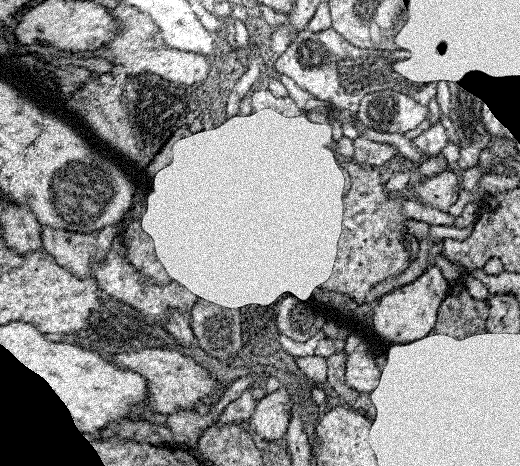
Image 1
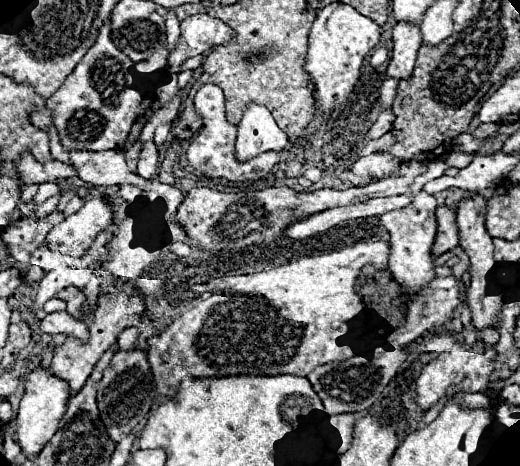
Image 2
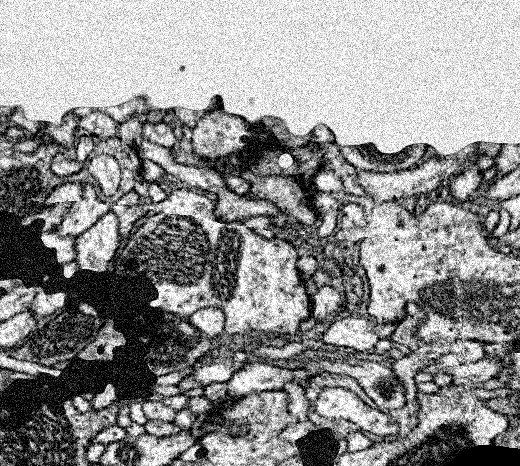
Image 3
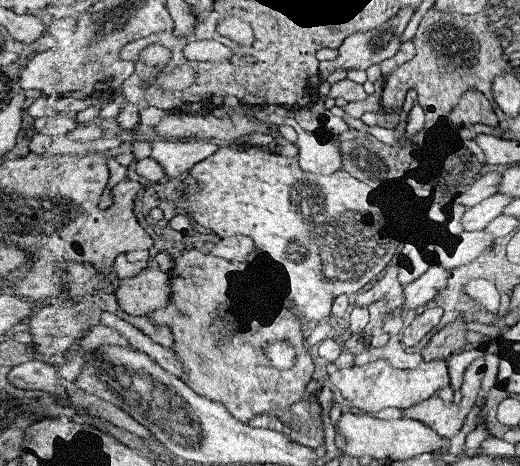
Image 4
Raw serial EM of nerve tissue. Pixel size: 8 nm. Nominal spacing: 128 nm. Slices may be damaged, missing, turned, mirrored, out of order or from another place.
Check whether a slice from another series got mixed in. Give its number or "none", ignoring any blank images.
none

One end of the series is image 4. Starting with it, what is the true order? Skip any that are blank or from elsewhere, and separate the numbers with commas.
4, 3, 2, 1

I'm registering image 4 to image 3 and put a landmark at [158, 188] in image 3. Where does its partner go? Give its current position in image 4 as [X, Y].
[340, 301]

